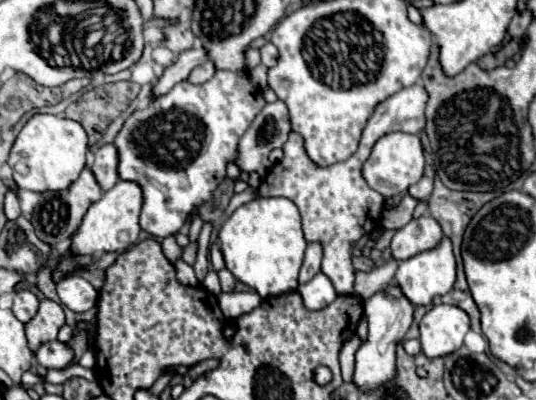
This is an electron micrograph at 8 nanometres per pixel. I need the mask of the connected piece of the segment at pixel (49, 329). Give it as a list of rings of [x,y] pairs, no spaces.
[[[50,299],[40,301],[40,309],[36,317],[26,325],[26,337],[28,337],[30,349],[36,351],[38,345],[46,341],[54,341],[60,327],[64,325],[66,325],[66,315],[64,315],[62,305]]]

